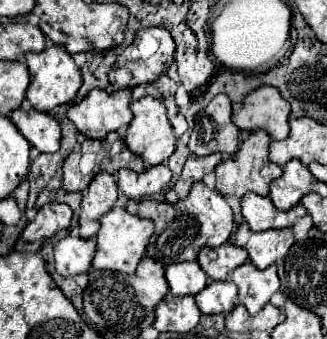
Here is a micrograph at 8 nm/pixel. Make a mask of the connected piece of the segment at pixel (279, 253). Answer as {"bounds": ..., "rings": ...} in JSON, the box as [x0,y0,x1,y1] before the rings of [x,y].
{"bounds":[234,222,294,270],"rings":[[[246,222],[234,234],[234,244],[238,248],[248,250],[252,264],[260,270],[274,264],[278,258],[284,258],[294,244],[292,228],[282,230],[266,230],[266,232],[252,232]]]}

